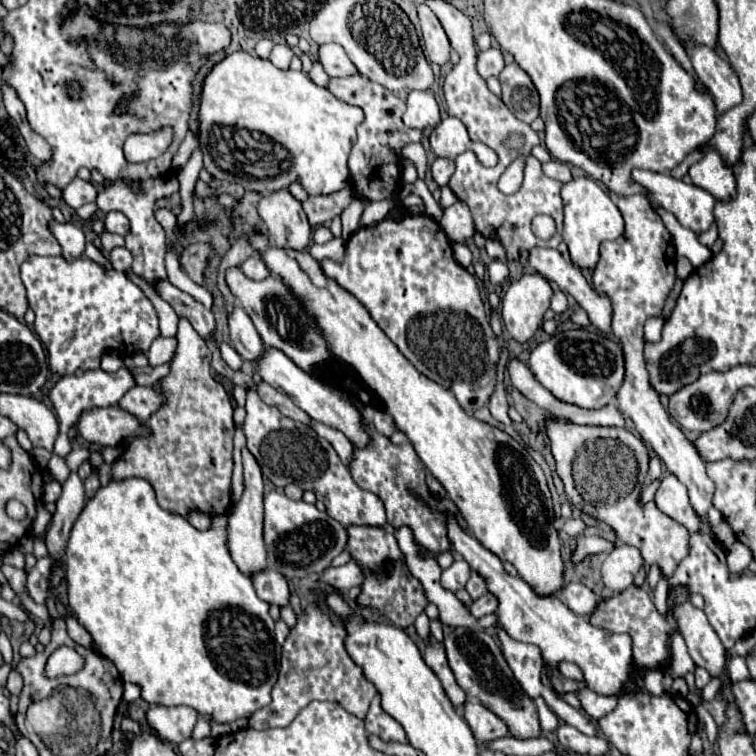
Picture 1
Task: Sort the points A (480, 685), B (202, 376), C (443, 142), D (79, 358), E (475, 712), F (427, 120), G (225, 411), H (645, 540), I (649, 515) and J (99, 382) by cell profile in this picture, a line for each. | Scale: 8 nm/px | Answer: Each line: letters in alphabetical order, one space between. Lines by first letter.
A
B G
C
D
E
F
H I
J

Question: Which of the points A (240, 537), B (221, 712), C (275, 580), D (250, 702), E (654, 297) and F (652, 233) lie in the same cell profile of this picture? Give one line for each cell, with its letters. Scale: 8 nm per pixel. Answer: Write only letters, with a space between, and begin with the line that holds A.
A
B D
C
E F

